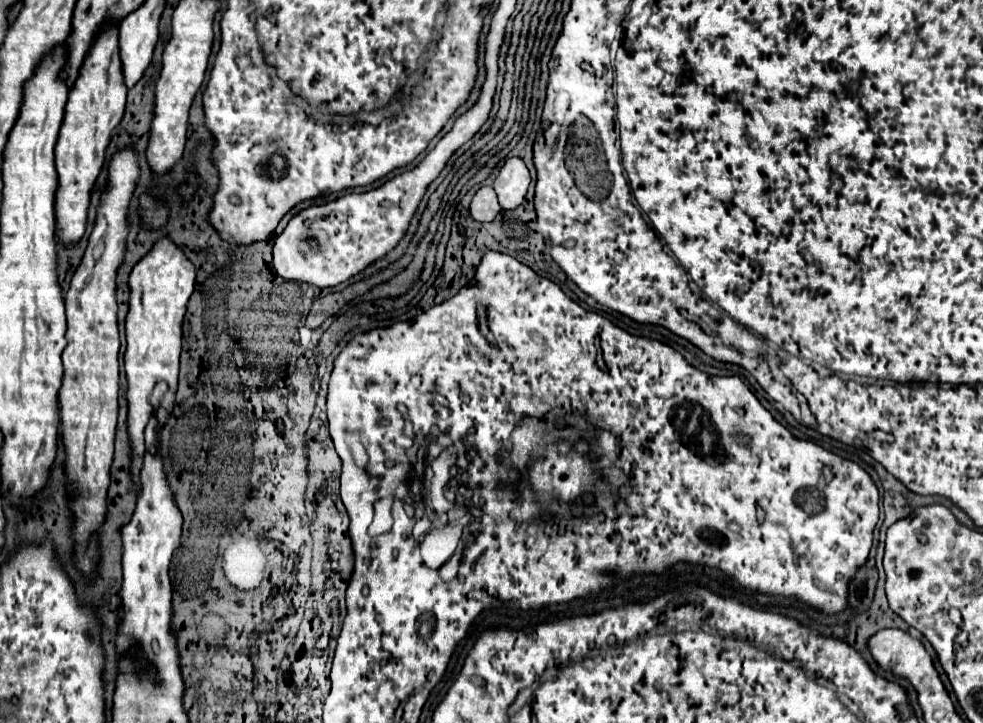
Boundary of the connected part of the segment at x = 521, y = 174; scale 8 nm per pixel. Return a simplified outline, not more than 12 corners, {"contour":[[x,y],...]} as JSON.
{"contour":[[507,157],[493,183],[499,205],[517,209],[531,175],[519,157]]}

